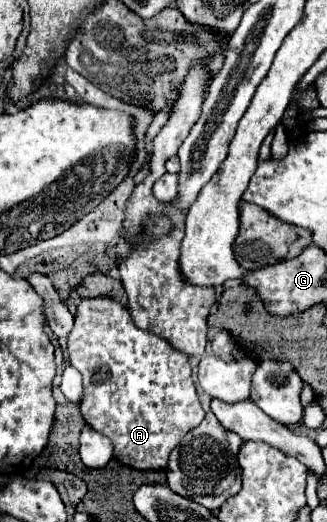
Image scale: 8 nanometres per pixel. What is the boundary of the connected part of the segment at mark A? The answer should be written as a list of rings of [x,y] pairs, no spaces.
[[[110,297],[82,299],[74,315],[74,327],[66,337],[68,361],[82,373],[84,395],[80,413],[84,421],[98,433],[106,435],[114,445],[114,457],[134,469],[164,469],[170,451],[180,439],[204,419],[196,387],[192,381],[192,365],[186,355],[174,351],[160,335],[136,327],[130,311]]]

